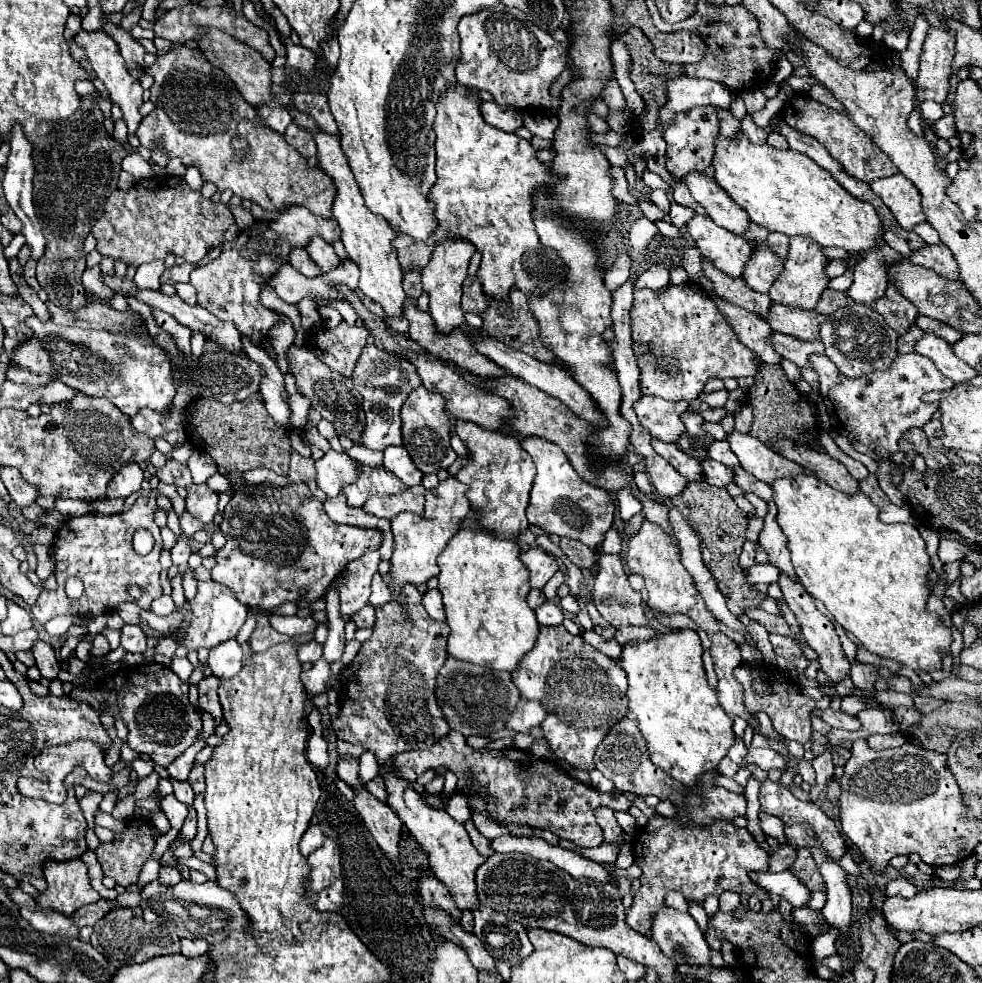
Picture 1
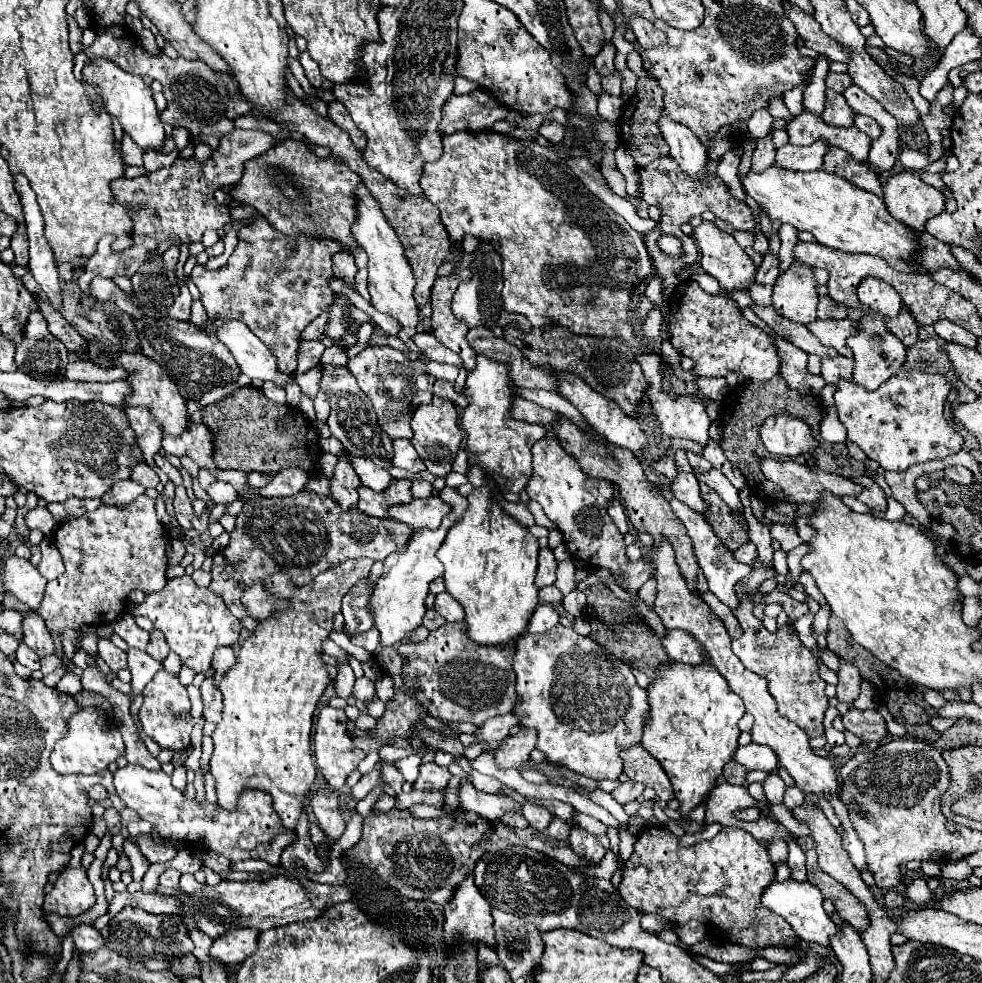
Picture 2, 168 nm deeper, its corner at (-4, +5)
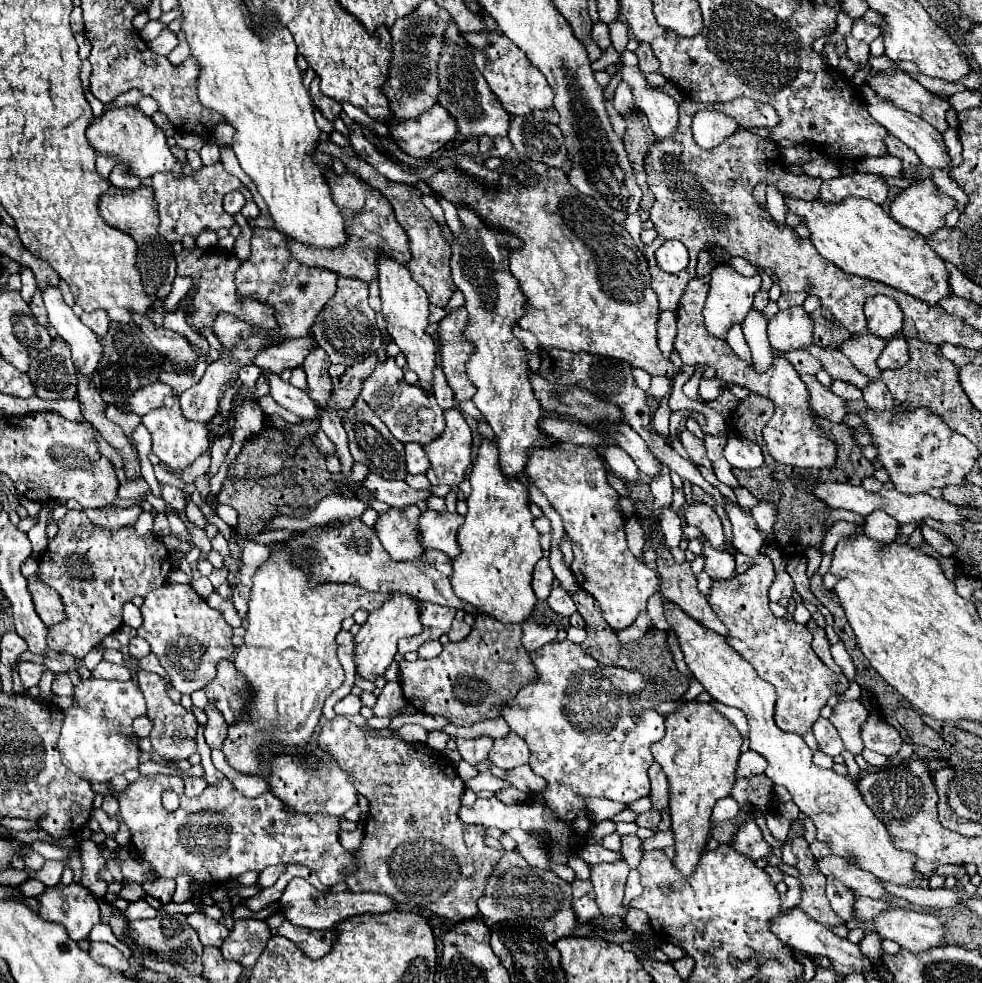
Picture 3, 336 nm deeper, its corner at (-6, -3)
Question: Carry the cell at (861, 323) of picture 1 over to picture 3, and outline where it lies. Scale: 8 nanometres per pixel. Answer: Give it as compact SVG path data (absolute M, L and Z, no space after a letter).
M874 380L864 388L864 402L872 410L894 410L896 400L882 380Z

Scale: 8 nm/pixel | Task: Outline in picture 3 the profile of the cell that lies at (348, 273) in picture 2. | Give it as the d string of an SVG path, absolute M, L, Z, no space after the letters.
M338 278L338 290L312 324L312 336L326 350L330 364L352 366L376 354L382 346L382 332L376 326L376 312L368 306L368 284L354 278Z

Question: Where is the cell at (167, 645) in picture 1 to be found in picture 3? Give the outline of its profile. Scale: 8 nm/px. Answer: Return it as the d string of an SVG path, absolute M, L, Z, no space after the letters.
M148 654L148 656L140 658L140 660L138 660L138 664L140 664L140 670L146 670L146 672L154 672L154 674L158 674L158 676L166 676L164 668L160 666L160 662L158 662L158 658L156 658L154 654Z

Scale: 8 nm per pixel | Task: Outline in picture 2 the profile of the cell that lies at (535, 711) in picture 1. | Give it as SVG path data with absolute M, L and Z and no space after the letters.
M512 712L502 714L502 716L494 716L494 720L486 720L486 724L480 726L480 730L478 730L476 736L482 742L494 744L494 742L504 740L510 734L510 728L516 726L516 724L518 724L518 716L514 716Z

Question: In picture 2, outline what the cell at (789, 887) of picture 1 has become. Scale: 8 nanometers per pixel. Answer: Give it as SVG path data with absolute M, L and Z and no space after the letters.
M792 878L784 880L784 882L774 880L770 884L770 888L766 888L764 894L762 894L762 904L768 906L770 910L774 910L776 914L784 916L786 922L800 936L800 940L828 946L830 944L830 936L836 934L838 928L830 920L830 916L826 914L826 910L822 908L822 900L824 900L824 896L822 896L822 892L818 892L818 888L814 888L814 884L810 884L810 882L798 882L798 880L792 880Z

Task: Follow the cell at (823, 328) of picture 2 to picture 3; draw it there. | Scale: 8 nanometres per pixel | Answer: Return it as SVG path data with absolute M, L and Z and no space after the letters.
M858 334L858 336L852 336L848 342L844 342L840 346L840 352L844 356L848 356L850 362L862 374L866 374L870 380L876 380L882 374L876 368L876 360L878 360L880 352L884 350L884 344L886 344L886 340L880 340L872 334Z

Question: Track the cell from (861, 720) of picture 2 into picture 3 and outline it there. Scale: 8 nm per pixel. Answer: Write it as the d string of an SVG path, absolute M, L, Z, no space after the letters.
M872 714L868 722L862 726L862 742L864 742L864 748L884 754L888 758L896 756L902 746L902 738L898 730L876 714Z

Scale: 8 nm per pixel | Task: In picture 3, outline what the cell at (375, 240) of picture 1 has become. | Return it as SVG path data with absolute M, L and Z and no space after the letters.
M380 256L380 274L378 274L378 282L380 282L380 298L382 298L382 316L386 320L386 328L388 334L392 336L392 340L400 346L402 354L408 360L408 368L414 370L418 374L418 384L426 390L432 392L432 382L434 382L434 368L436 368L436 340L426 332L428 328L428 296L424 292L424 288L420 288L406 266L398 264L396 260L390 260L386 256Z

